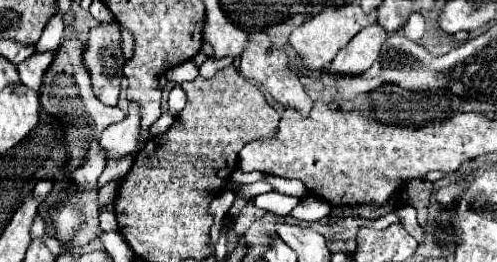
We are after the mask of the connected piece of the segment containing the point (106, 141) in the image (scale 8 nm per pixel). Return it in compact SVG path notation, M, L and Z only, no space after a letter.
M129 105L129 115L121 123L115 123L103 131L99 147L107 159L121 159L133 153L133 147L137 147L137 137L141 135L141 129L137 129L135 107L137 105Z

